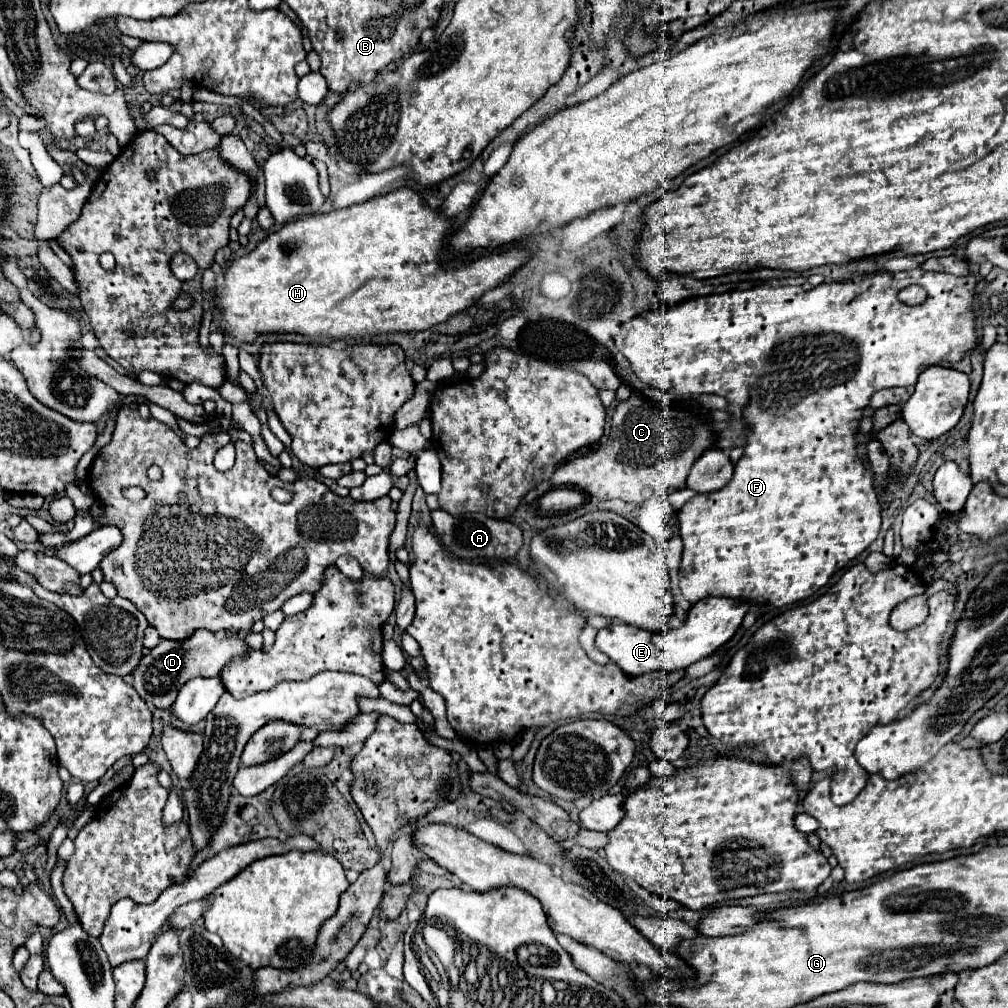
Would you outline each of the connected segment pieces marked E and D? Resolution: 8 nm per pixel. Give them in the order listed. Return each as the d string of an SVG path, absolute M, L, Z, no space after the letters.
M707 597L697 601L689 611L681 627L669 629L665 633L645 631L631 627L627 623L611 623L601 629L595 637L595 647L605 653L623 673L627 675L645 675L653 671L679 671L689 665L713 655L723 643L727 643L747 613L749 603L727 597Z
M197 629L191 637L187 637L183 641L161 639L159 645L155 649L151 649L151 653L145 655L141 659L141 663L137 665L137 669L133 671L133 687L147 701L147 705L165 709L175 703L175 697L177 697L179 689L183 687L183 683L187 683L189 679L199 677L199 675L201 677L221 675L221 671L231 661L235 661L237 657L247 657L249 649L251 647L239 637L227 635L225 639L217 639L215 633L211 633L207 629Z

